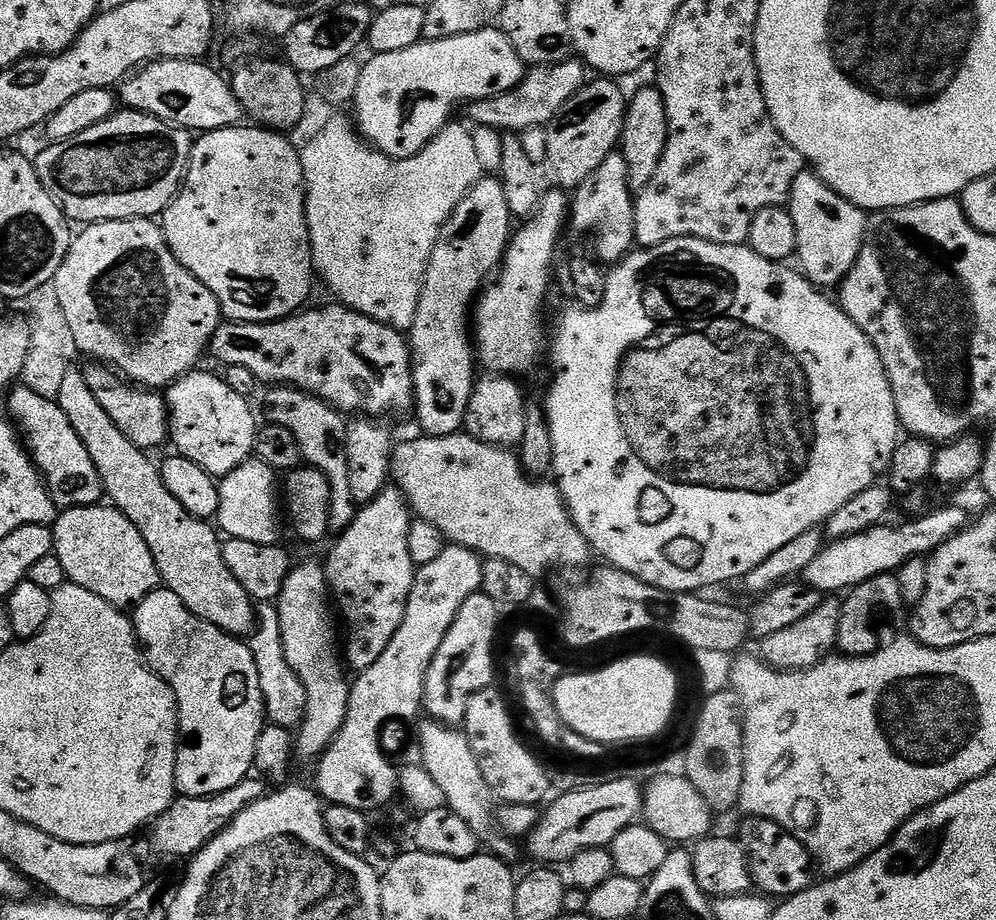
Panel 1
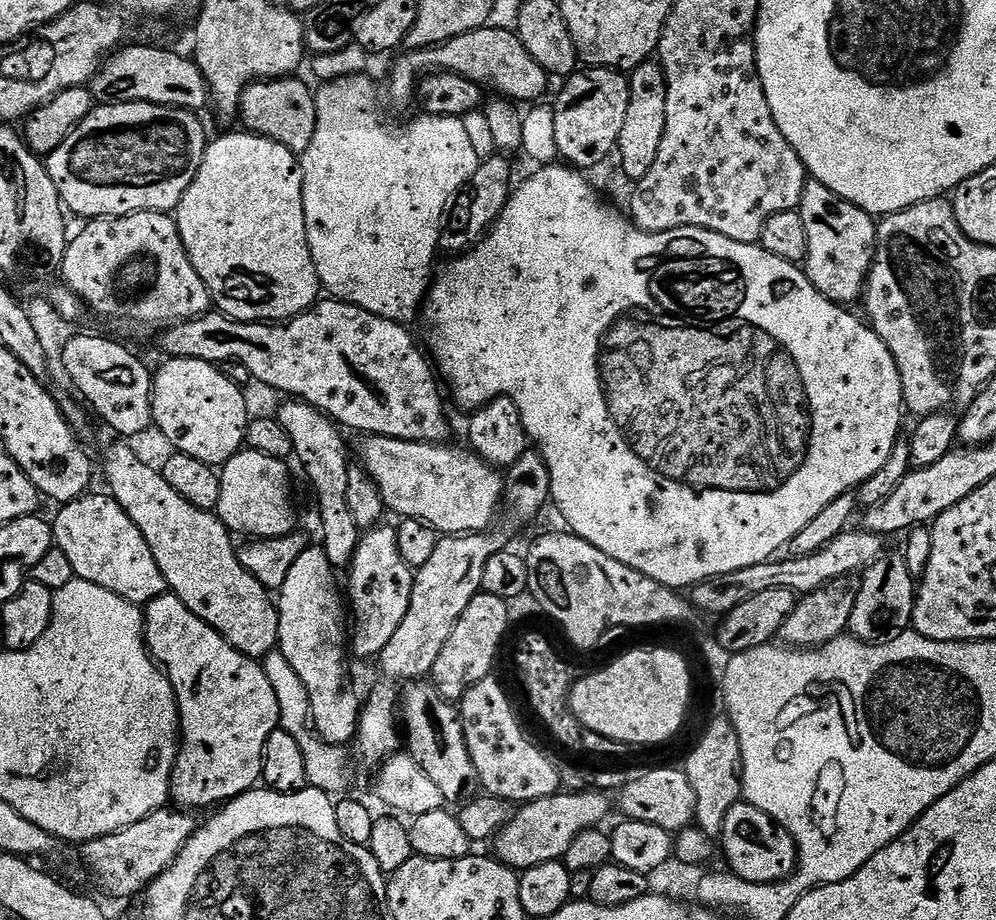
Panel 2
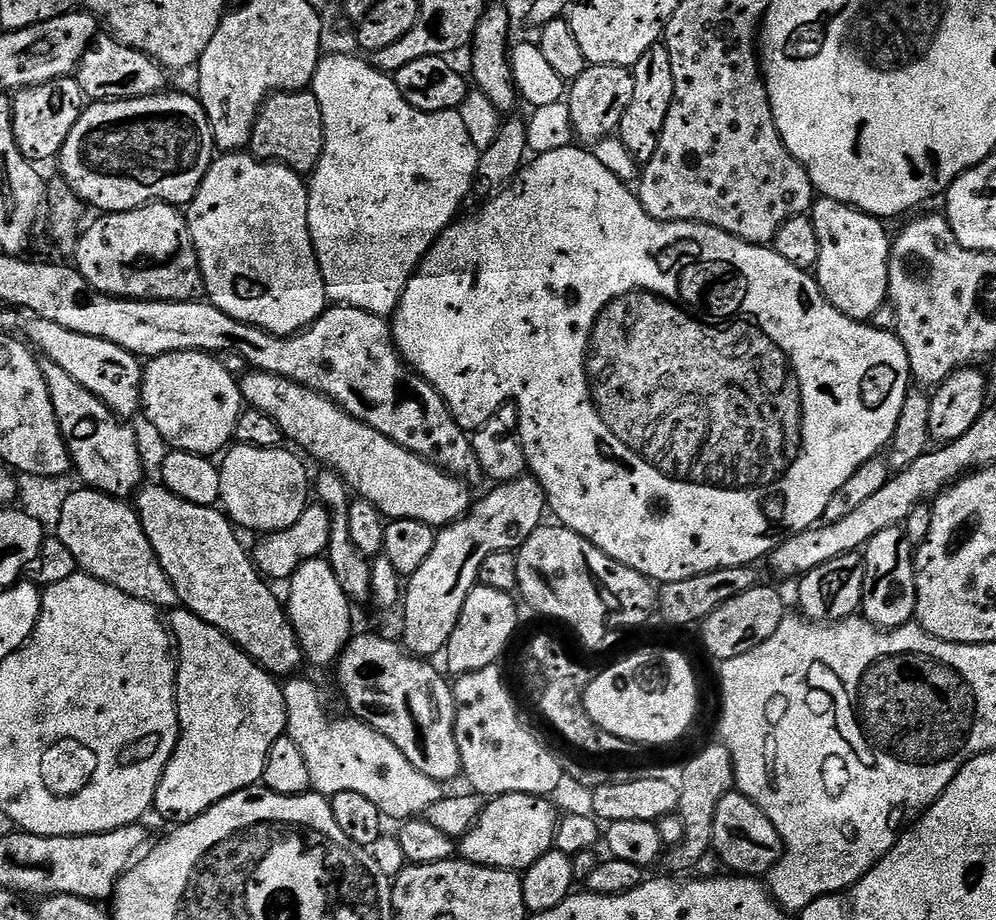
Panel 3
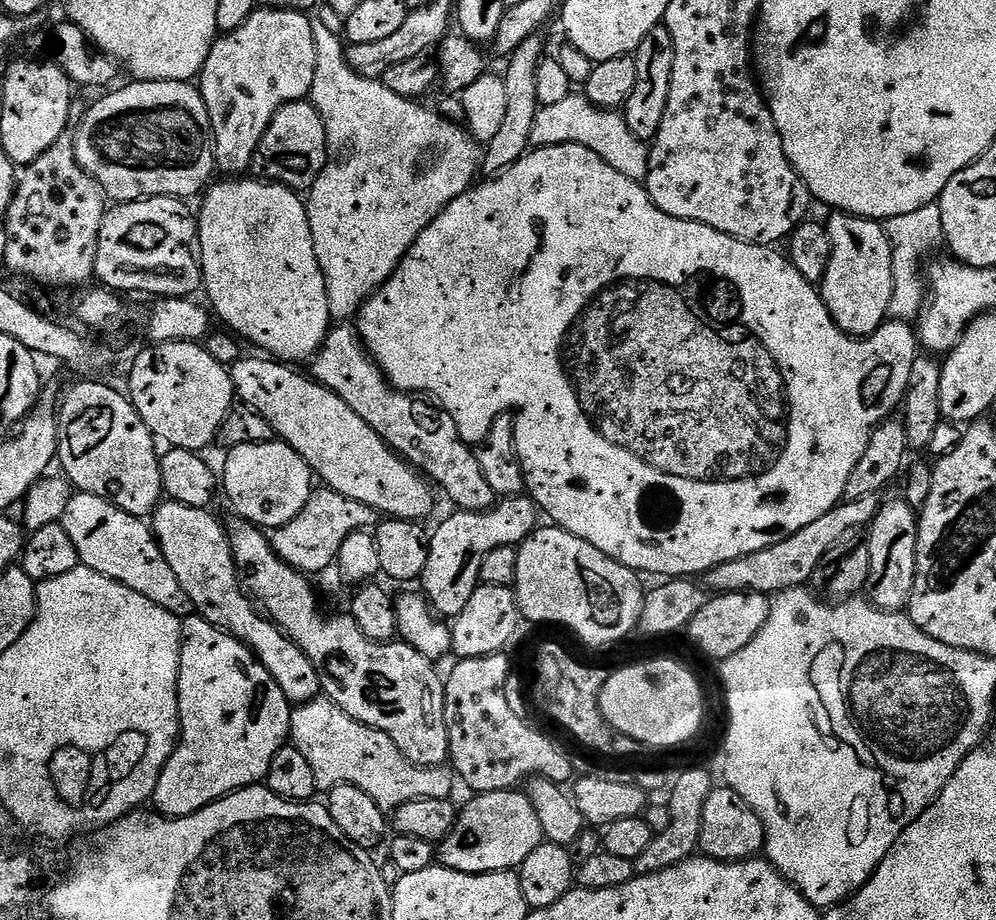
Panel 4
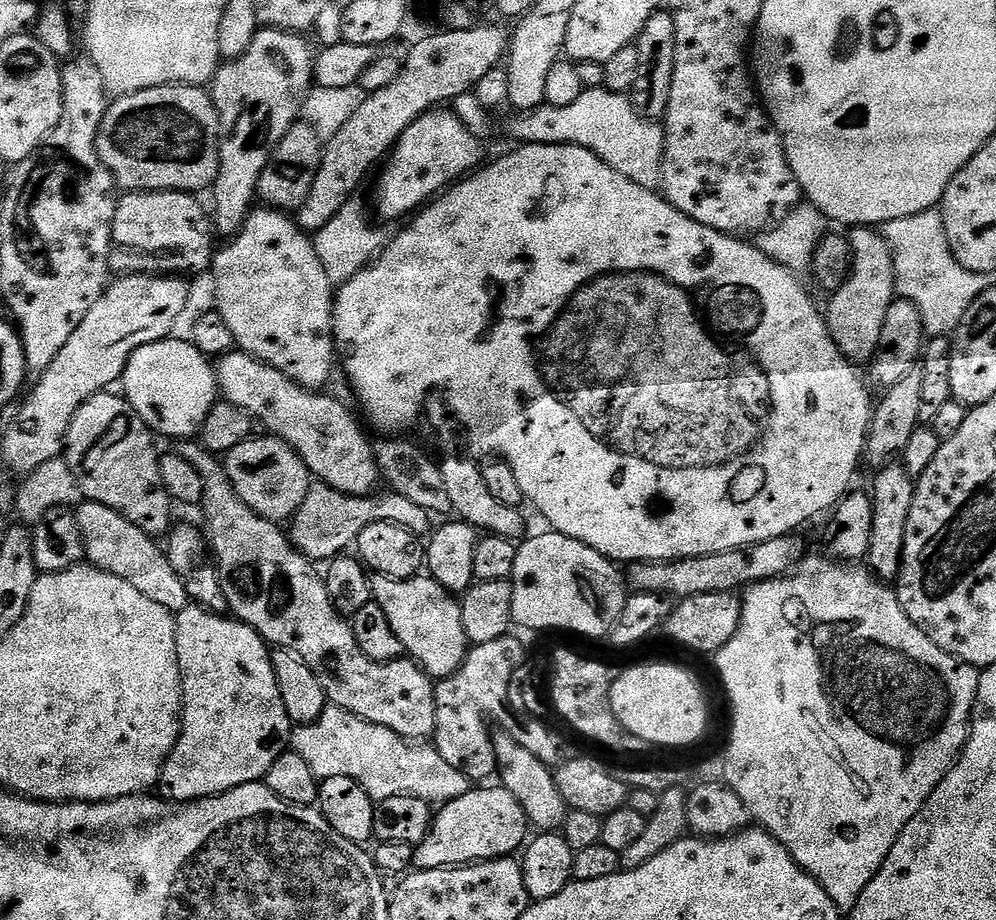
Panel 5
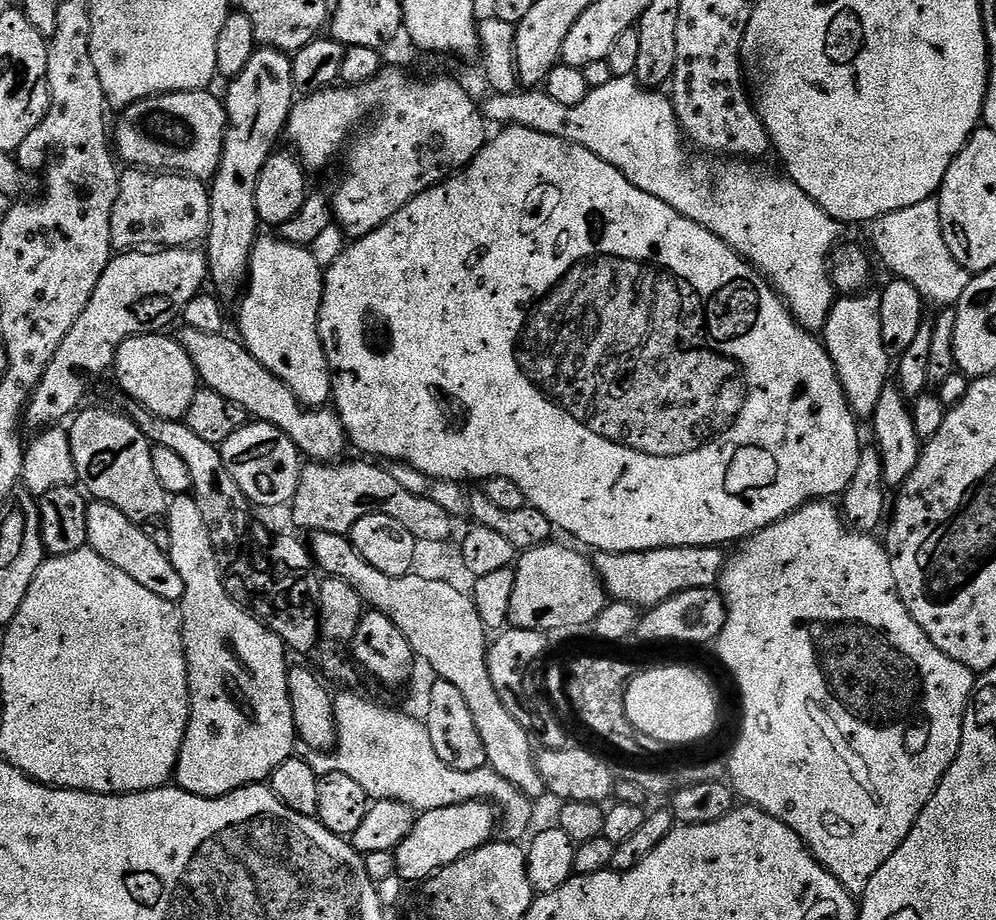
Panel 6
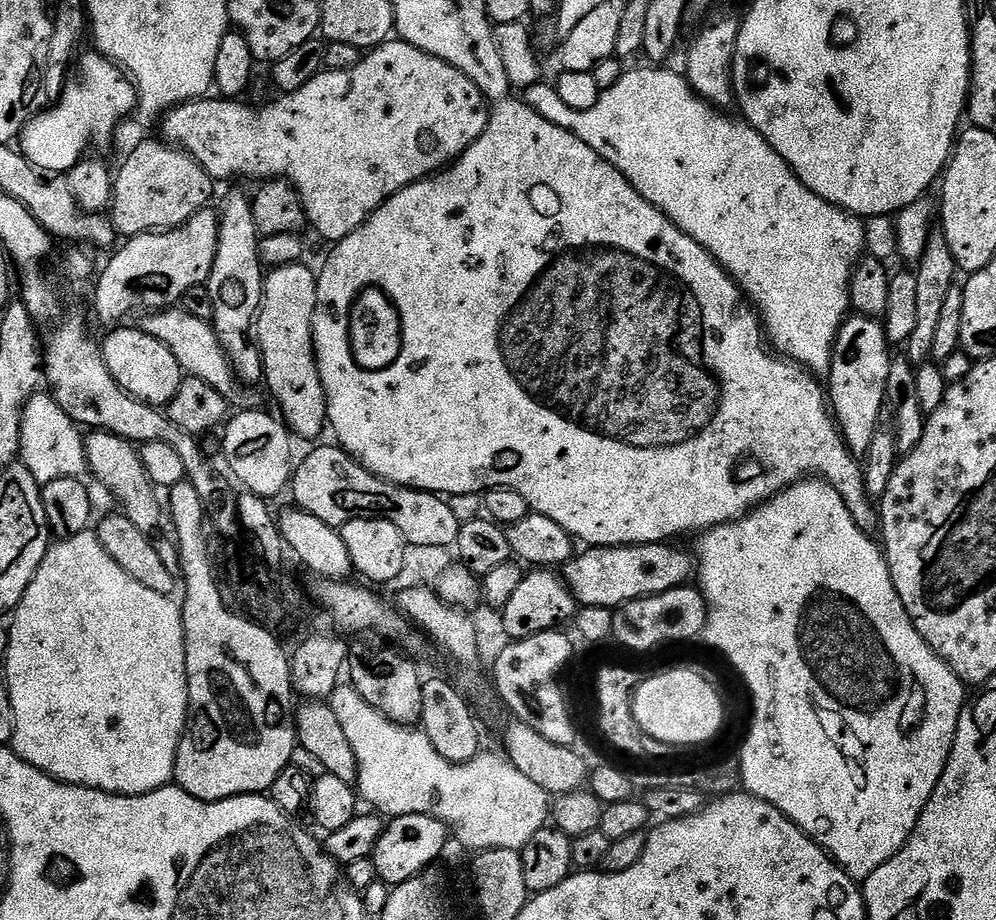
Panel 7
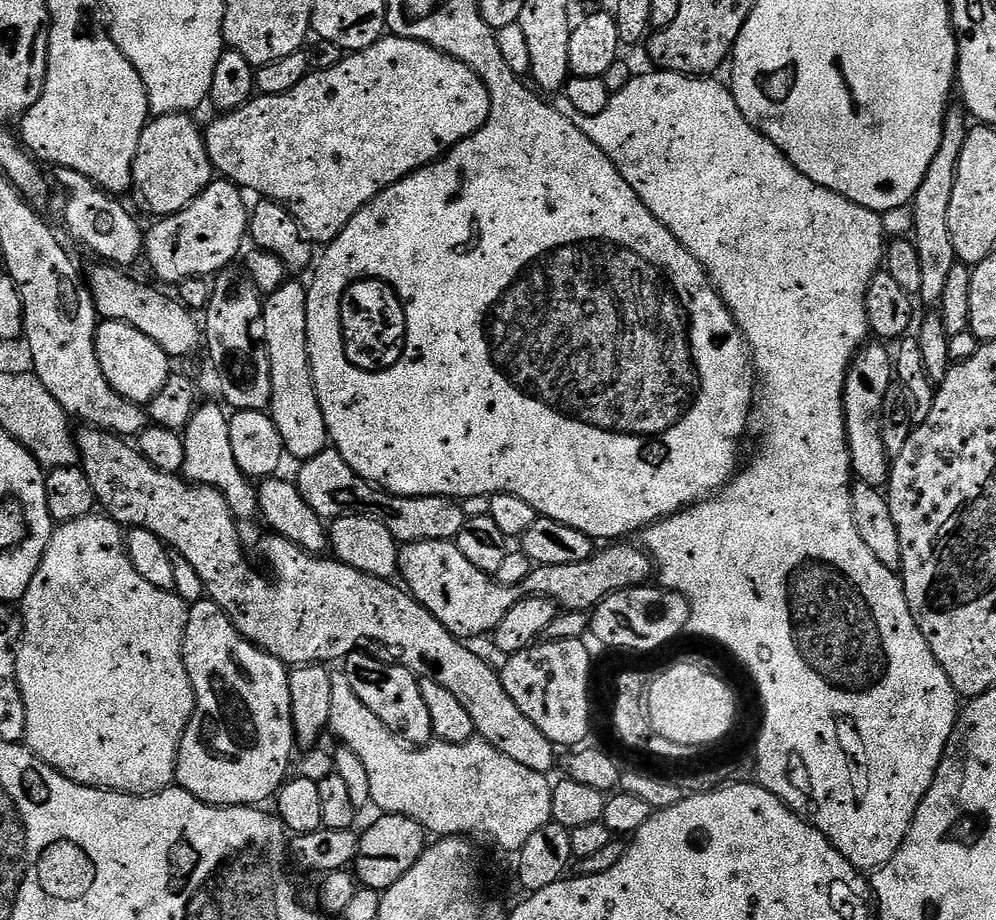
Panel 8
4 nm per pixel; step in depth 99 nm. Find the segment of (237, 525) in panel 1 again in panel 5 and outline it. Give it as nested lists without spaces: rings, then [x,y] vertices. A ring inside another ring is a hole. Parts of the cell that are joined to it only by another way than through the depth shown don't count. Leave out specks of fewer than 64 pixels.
[[[271,434],[234,446],[234,450],[226,453],[226,467],[230,482],[242,502],[273,522],[284,522],[295,516],[310,487],[310,473],[302,457],[289,444]]]

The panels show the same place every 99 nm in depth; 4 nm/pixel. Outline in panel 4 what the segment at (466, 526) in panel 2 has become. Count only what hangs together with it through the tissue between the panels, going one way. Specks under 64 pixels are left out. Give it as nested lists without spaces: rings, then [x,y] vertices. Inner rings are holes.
[[[256,356],[250,357],[249,360],[248,357],[241,358],[238,363],[231,365],[233,393],[243,407],[252,409],[262,418],[266,418],[266,422],[270,422],[273,433],[302,457],[306,466],[310,466],[313,477],[323,487],[334,490],[346,498],[354,498],[354,502],[362,502],[374,509],[377,514],[394,520],[427,521],[427,516],[432,512],[433,489],[417,469],[393,452],[388,443],[370,425],[362,422],[362,418],[358,418],[358,414],[354,414],[354,410],[350,410],[350,406],[342,402],[338,394],[334,394],[305,373],[304,377],[295,367],[275,358]]]

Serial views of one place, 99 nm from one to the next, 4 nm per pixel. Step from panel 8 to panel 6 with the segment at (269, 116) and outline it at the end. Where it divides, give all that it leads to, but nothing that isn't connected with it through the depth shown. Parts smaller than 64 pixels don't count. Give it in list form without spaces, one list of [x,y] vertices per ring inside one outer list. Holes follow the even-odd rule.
[[[388,66],[381,67],[378,75],[365,84],[333,86],[297,99],[288,119],[286,140],[293,144],[291,147],[305,169],[324,168],[328,160],[339,154],[340,147],[359,126],[360,119],[370,115],[375,108],[380,108],[376,125],[369,132],[362,133],[349,150],[348,173],[341,178],[336,193],[330,196],[335,223],[348,238],[359,238],[381,228],[387,220],[394,218],[394,214],[398,214],[398,210],[402,210],[402,206],[406,206],[406,202],[447,180],[454,170],[467,166],[486,143],[486,121],[481,105],[472,101],[471,94],[458,81],[447,80],[444,76],[437,80],[415,80],[402,69]],[[201,90],[199,92],[165,92],[162,96],[152,96],[148,100],[140,100],[136,104],[131,104],[129,108],[123,109],[120,120],[120,125],[115,125],[114,128],[114,148],[118,153],[119,159],[124,160],[136,170],[163,170],[169,174],[183,174],[191,176],[194,180],[203,180],[205,182],[211,181],[212,177],[216,175],[220,159],[224,153],[224,135],[228,129],[228,111],[224,108],[223,99],[219,95],[211,96],[211,91]]]

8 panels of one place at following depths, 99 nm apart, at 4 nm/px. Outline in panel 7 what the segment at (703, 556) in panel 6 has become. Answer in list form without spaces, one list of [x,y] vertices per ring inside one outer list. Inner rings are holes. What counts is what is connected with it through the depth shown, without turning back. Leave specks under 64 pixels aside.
[[[671,543],[662,544],[619,544],[613,548],[595,546],[563,565],[562,575],[572,591],[577,605],[589,608],[618,609],[623,604],[657,596],[666,590],[685,587],[694,576],[694,560]]]

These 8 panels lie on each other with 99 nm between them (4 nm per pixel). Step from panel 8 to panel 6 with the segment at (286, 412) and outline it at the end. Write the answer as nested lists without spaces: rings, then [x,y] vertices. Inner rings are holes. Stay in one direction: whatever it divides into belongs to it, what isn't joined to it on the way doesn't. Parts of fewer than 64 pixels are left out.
[[[261,235],[252,251],[246,287],[239,301],[238,336],[248,353],[277,376],[305,408],[320,410],[332,400],[332,371],[320,337],[325,269],[308,248],[285,244],[272,236]]]

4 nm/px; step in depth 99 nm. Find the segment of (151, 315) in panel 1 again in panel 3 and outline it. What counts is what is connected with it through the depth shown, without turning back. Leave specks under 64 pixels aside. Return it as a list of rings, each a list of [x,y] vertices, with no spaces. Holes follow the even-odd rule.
[[[151,203],[129,212],[101,215],[88,229],[79,233],[74,245],[74,267],[95,292],[123,296],[126,300],[191,300],[202,288],[200,263],[190,238],[185,213],[170,204]]]

